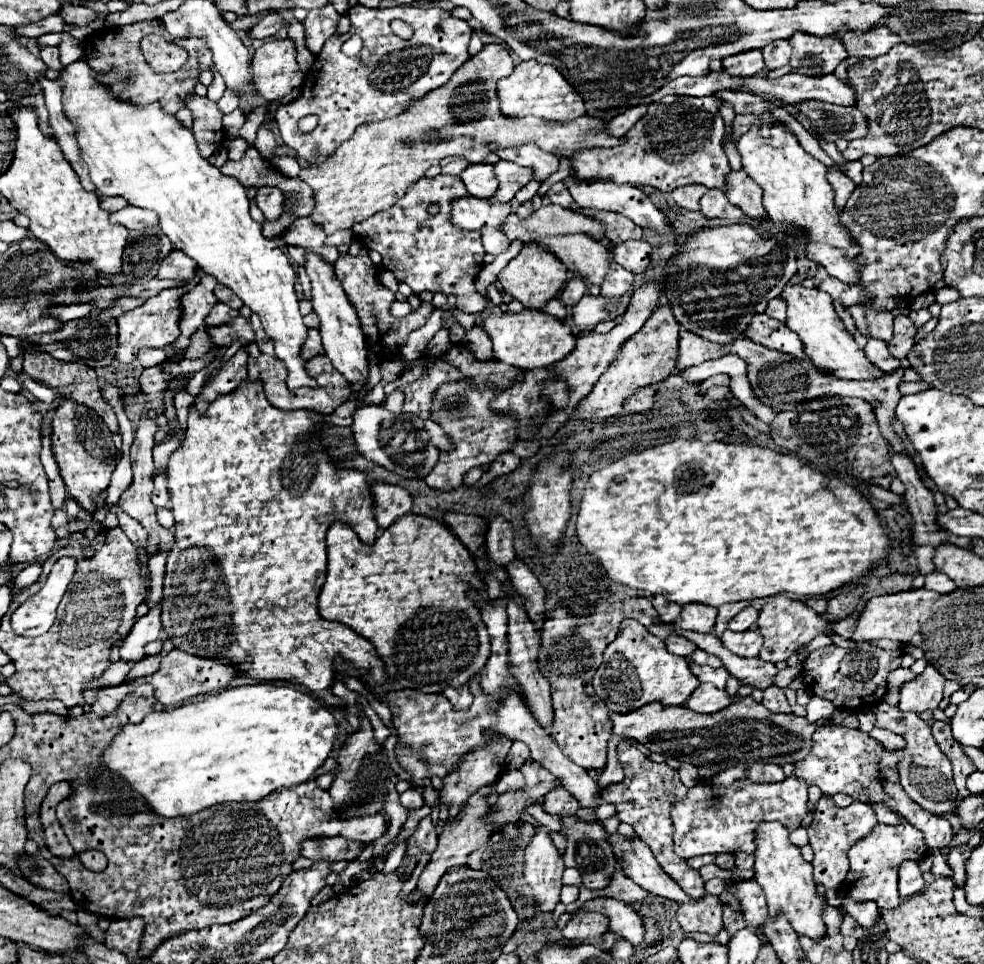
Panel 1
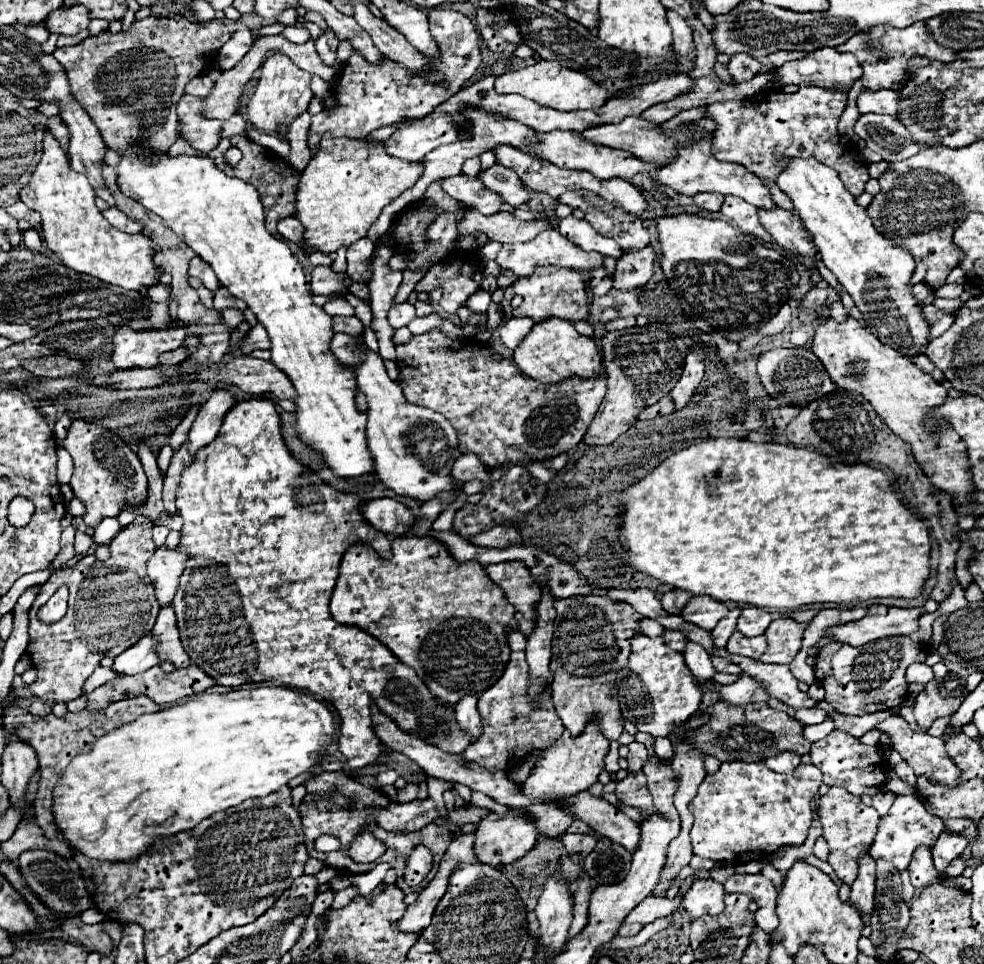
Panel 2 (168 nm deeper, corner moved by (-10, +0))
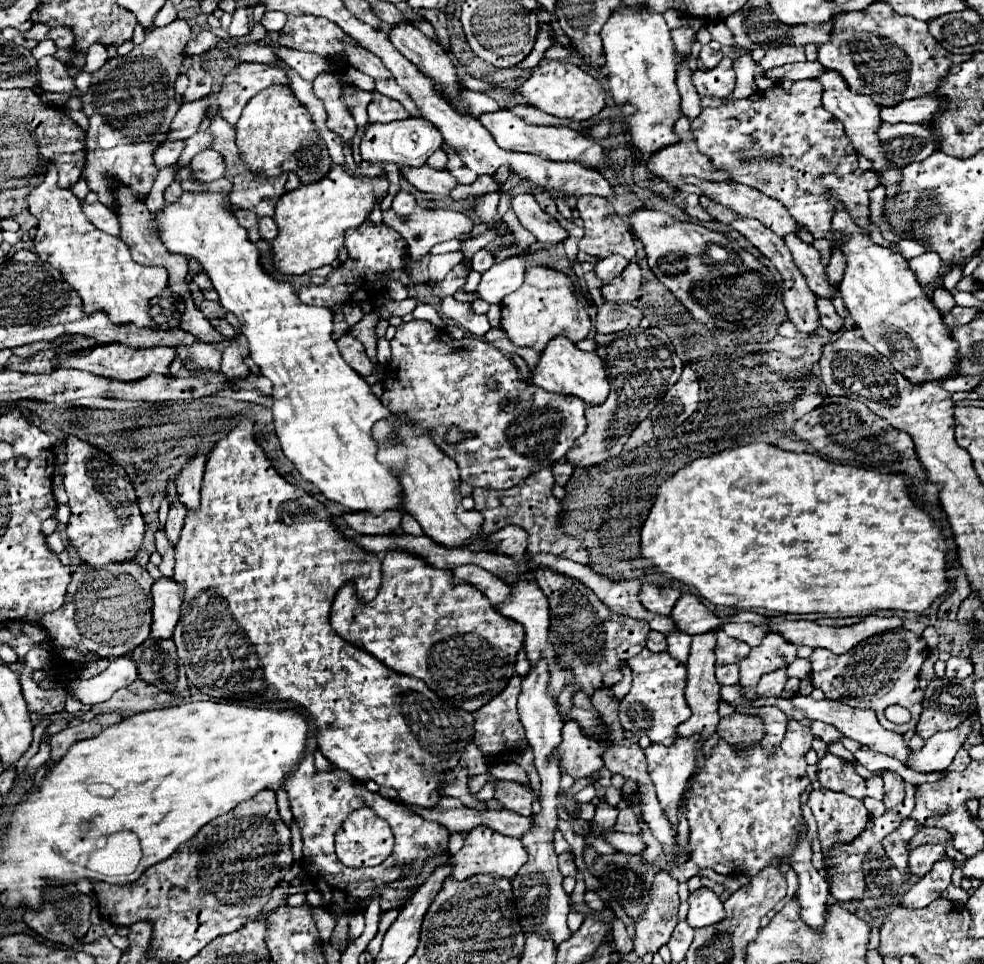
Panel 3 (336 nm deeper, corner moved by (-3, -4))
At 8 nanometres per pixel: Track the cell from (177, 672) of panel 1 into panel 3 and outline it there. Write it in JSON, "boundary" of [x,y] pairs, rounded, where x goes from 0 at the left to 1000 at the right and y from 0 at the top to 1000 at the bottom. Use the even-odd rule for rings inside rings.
{"boundary":[[[137,705],[135,710],[121,714],[111,726],[92,732],[92,741],[109,741],[109,739],[123,739],[123,741],[137,741],[155,734],[166,734],[172,728],[182,726],[176,718],[164,718],[160,712],[149,710],[147,705]]]}

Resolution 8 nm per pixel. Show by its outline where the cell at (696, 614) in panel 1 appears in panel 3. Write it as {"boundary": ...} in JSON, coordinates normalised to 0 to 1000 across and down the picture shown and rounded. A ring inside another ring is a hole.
{"boundary":[[[694,616],[690,620],[690,624],[686,627],[682,641],[686,645],[686,649],[696,656],[696,658],[714,658],[721,654],[729,654],[733,651],[735,643],[725,637],[708,618],[704,616]]]}

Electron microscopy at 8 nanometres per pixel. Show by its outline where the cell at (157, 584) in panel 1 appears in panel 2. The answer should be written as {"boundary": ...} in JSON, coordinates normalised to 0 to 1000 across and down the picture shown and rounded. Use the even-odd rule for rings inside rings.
{"boundary":[[[175,629],[163,633],[154,658],[161,662],[161,683],[163,683],[163,687],[175,687],[177,693],[185,693],[185,691],[195,689],[195,685],[191,683],[191,678],[185,672]]]}

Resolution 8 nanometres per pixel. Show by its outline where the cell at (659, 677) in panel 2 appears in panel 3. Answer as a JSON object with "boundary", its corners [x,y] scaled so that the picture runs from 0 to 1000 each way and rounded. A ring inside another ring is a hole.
{"boundary":[[[653,672],[647,680],[639,685],[643,697],[643,710],[637,722],[629,728],[629,749],[631,753],[645,761],[647,766],[658,763],[664,772],[682,774],[688,761],[688,753],[702,743],[702,734],[696,728],[696,691],[682,683],[678,676],[662,676]]]}

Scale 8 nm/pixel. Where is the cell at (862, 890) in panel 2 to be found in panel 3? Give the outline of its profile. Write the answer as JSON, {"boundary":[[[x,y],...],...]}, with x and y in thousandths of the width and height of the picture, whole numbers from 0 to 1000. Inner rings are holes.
{"boundary":[[[919,811],[919,818],[920,828],[918,834],[914,834],[914,836],[912,836],[910,840],[905,840],[905,842],[899,842],[895,849],[883,851],[881,861],[877,861],[877,865],[873,865],[873,869],[869,869],[869,873],[865,873],[865,876],[861,876],[861,878],[849,878],[849,882],[845,884],[845,890],[840,890],[840,892],[845,892],[845,896],[847,896],[847,902],[845,902],[847,915],[845,915],[842,925],[845,925],[845,929],[847,929],[849,934],[853,934],[853,936],[859,936],[859,934],[869,934],[869,936],[873,936],[873,934],[877,932],[877,927],[879,927],[877,892],[879,892],[881,882],[883,882],[887,876],[895,873],[895,871],[899,869],[899,865],[905,863],[905,861],[914,855],[914,849],[922,849],[922,846],[926,844],[928,836],[930,836],[930,815]]]}

